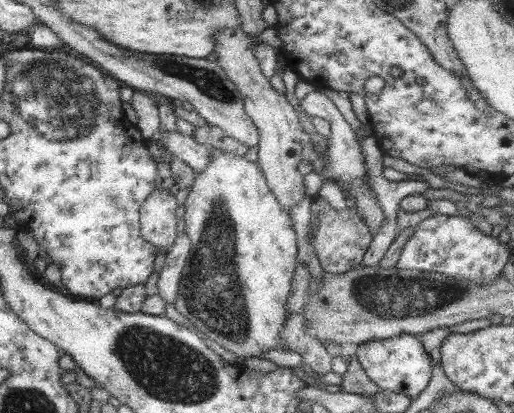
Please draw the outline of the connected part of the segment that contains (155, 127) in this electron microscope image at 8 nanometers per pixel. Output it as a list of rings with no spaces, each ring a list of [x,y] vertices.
[[[134,91],[131,104],[138,116],[136,127],[142,137],[147,141],[154,140],[155,135],[161,131],[156,98],[143,91]]]

